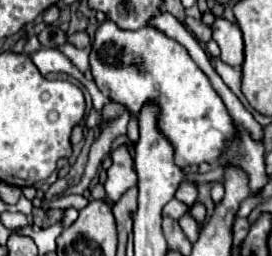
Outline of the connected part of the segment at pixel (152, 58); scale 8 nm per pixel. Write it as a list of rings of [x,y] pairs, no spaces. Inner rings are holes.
[[[107,19],[95,31],[89,65],[99,91],[123,103],[133,115],[137,115],[141,105],[149,99],[159,103],[159,129],[173,143],[175,163],[181,169],[203,161],[215,163],[225,139],[235,135],[233,121],[209,77],[195,65],[181,43],[157,29],[125,31]]]

